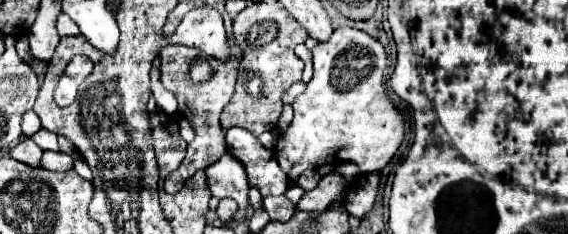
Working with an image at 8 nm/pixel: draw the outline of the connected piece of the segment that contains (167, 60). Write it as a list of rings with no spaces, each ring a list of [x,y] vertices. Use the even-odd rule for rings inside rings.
[[[170,44],[170,46],[164,46],[160,50],[162,84],[176,96],[180,114],[190,122],[190,126],[194,128],[194,134],[196,134],[194,140],[188,144],[188,152],[186,152],[186,158],[180,164],[180,168],[174,170],[164,180],[164,190],[168,194],[176,194],[190,176],[194,176],[198,170],[204,170],[206,166],[216,162],[218,156],[222,156],[226,152],[224,130],[222,130],[218,118],[220,118],[220,110],[228,104],[228,100],[234,94],[234,84],[236,84],[236,78],[238,78],[238,70],[234,66],[224,66],[224,64],[218,64],[218,62],[212,62],[212,68],[214,68],[212,78],[208,82],[204,82],[204,84],[194,84],[190,80],[190,74],[188,74],[194,56],[198,56],[194,48],[178,46],[178,44]]]

